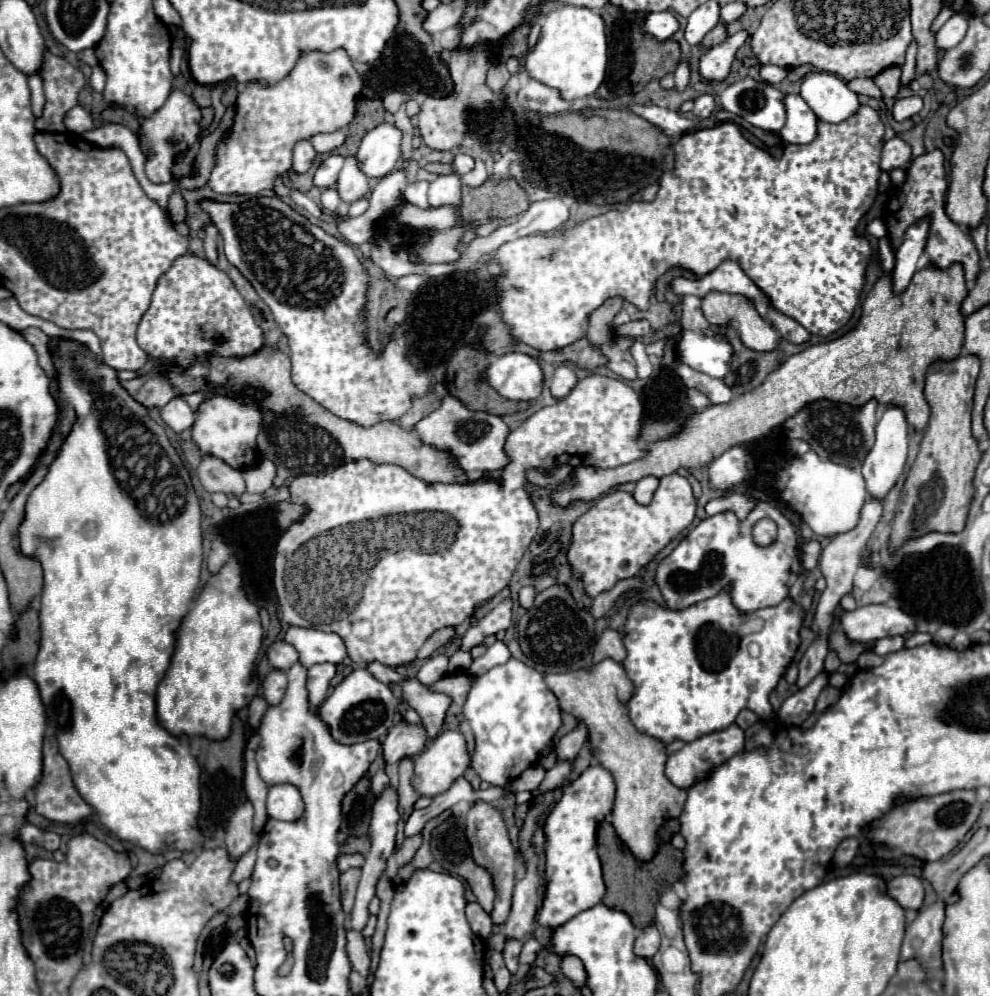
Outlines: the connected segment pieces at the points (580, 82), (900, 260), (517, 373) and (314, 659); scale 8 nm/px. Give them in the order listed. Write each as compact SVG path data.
M559 6L543 20L539 40L525 56L523 70L529 74L529 78L559 90L563 100L577 100L595 94L607 68L607 38L603 18L589 8Z
M921 218L905 232L903 244L895 252L895 268L893 268L895 292L903 292L909 286L913 274L917 272L919 256L925 252L927 246L929 226L931 226L929 218Z
M509 352L491 362L487 382L509 400L531 402L541 396L545 376L535 358L523 352Z
M289 626L289 630L285 632L285 642L299 652L299 664L305 668L321 662L339 664L347 656L343 640L333 632Z

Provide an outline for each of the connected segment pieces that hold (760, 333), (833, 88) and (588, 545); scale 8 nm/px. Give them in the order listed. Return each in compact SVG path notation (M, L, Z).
M711 292L701 300L705 318L719 326L731 328L741 338L743 346L757 352L771 352L779 344L779 334L759 318L757 310L741 294Z
M813 72L813 74L807 74L807 76L803 78L801 98L809 104L809 108L817 114L817 118L819 118L821 122L831 122L831 124L837 124L837 122L847 120L847 118L853 116L853 114L859 110L859 106L861 106L857 94L847 88L845 80L837 78L835 74L827 74L827 72Z
M679 474L661 478L655 498L649 506L635 502L633 494L615 490L597 500L571 530L571 546L567 562L573 574L583 582L583 590L589 598L609 592L619 580L633 578L645 564L649 564L657 552L661 552L679 532L683 532L695 516L695 498L689 482Z

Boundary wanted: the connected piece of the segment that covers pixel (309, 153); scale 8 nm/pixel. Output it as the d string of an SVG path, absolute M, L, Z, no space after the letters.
M301 140L301 142L295 146L295 152L293 152L293 170L295 170L297 174L305 174L305 172L311 168L315 156L317 156L317 152L315 152L315 148L311 146L311 142L309 142L309 140Z

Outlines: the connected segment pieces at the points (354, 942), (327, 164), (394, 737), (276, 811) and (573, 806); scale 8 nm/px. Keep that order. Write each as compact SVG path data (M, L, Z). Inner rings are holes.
M351 926L345 928L345 936L347 936L347 956L349 956L349 962L351 962L353 970L357 970L361 976L367 976L369 952L365 948L363 936L357 930L353 930Z
M331 154L329 158L325 158L315 172L315 186L321 188L321 190L323 188L333 188L337 184L337 178L339 178L339 172L341 172L343 164L345 164L343 156Z
M399 722L395 724L387 738L381 742L383 748L383 762L393 764L405 756L417 756L427 744L427 734L423 728Z
M277 784L269 788L267 794L267 814L269 818L283 822L297 822L305 812L299 790L291 784Z
M589 766L577 780L573 780L561 800L555 804L545 820L545 898L539 910L539 924L547 928L557 928L565 924L579 912L601 902L605 894L601 862L595 848L597 826L611 812L615 800L615 780L603 766Z

